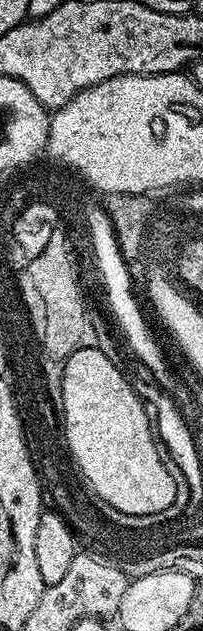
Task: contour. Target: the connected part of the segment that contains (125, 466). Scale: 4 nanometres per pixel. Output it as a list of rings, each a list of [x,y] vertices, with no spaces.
[[[100,348],[78,350],[78,354],[68,359],[62,378],[62,402],[64,433],[72,458],[97,501],[103,502],[121,517],[158,514],[174,502],[176,483],[165,466],[162,466],[162,459],[158,458],[158,440],[154,435],[153,421],[146,414],[128,379],[120,373],[118,366],[114,366],[114,362],[110,362],[110,358],[106,358],[106,354],[102,354]]]

